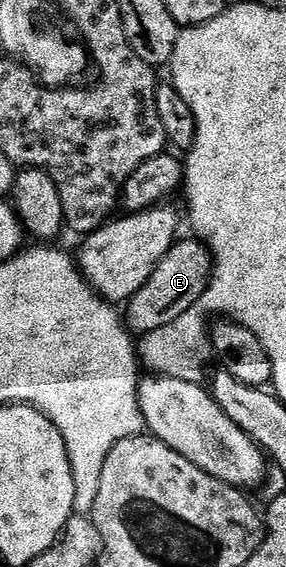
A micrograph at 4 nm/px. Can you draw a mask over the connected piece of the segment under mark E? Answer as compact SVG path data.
M194 236L189 237L175 241L172 249L158 262L148 284L144 284L140 292L133 294L130 301L125 303L124 321L135 335L156 332L156 328L172 324L176 316L184 316L184 312L188 312L188 308L192 308L192 304L204 296L214 276L214 255L205 242Z

